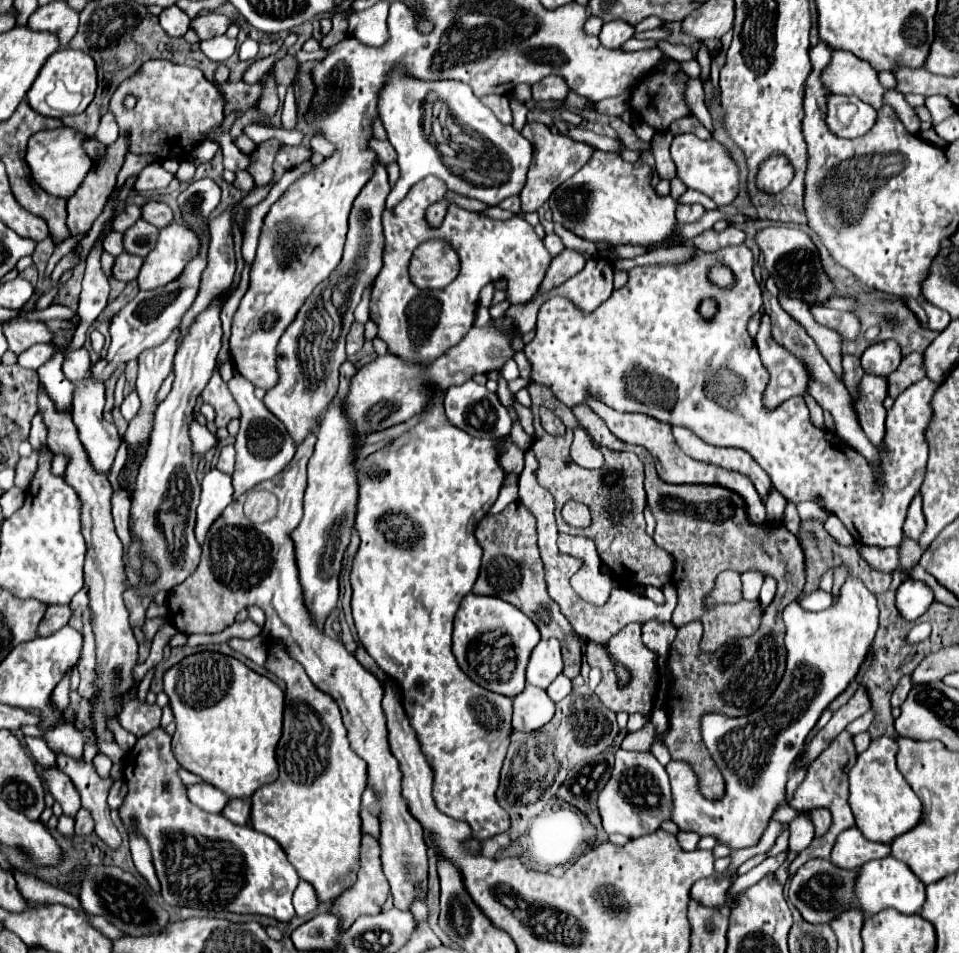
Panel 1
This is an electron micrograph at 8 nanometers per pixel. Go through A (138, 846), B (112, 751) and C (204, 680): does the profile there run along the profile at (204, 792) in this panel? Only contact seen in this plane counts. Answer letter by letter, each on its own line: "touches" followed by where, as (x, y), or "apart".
A: apart
B: apart
C: touches (217, 788)

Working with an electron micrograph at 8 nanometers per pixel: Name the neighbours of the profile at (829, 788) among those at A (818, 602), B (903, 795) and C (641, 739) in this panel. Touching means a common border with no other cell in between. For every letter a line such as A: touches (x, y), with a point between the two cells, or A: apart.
A: apart
B: touches (848, 791)
C: apart

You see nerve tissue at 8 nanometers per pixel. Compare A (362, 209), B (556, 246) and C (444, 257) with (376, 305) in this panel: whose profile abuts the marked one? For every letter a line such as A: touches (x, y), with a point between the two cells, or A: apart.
A: touches (383, 246)
B: touches (546, 248)
C: touches (433, 288)

